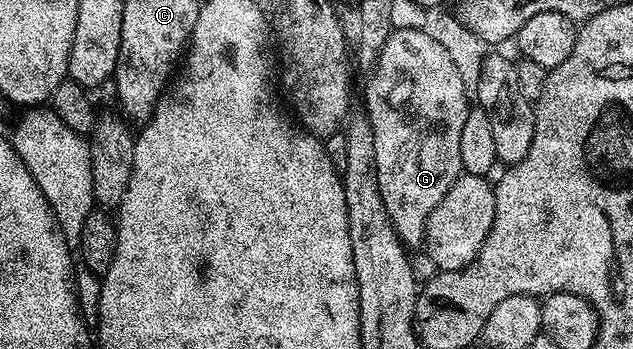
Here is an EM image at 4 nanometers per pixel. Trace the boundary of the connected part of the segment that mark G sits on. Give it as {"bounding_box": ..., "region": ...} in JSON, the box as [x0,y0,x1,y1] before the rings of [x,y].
{"bounding_box":[365,28,469,250],"region":[[[400,28],[392,31],[380,50],[379,59],[373,65],[375,73],[367,84],[365,107],[373,126],[373,147],[377,150],[377,186],[400,240],[411,250],[424,243],[429,214],[433,214],[441,198],[449,194],[453,182],[464,175],[461,129],[465,127],[469,111],[469,88],[463,83],[455,61],[445,46],[439,45],[427,30]]]}

